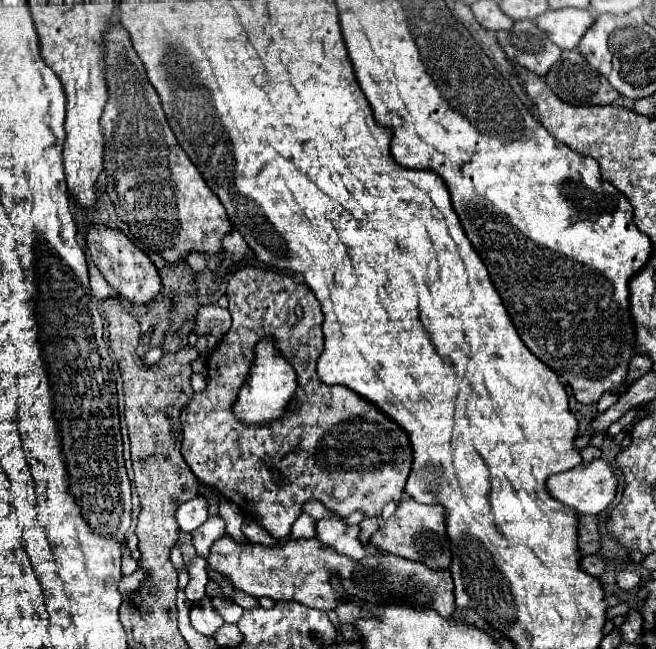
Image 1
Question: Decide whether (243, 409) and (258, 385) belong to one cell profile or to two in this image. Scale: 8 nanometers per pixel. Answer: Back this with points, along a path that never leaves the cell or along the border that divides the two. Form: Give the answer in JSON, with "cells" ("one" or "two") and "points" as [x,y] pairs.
{"cells":"one","points":[[259,404]]}

